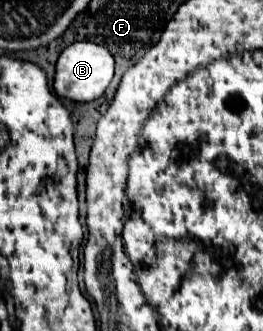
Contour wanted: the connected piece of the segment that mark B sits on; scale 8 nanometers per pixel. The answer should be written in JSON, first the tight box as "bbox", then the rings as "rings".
{"bbox":[54,43,114,103],"rings":[[[72,43],[68,45],[58,61],[56,61],[56,73],[54,73],[54,91],[60,99],[68,99],[74,103],[88,103],[104,95],[106,91],[106,79],[112,79],[114,75],[114,57],[110,51],[96,43]]]}

